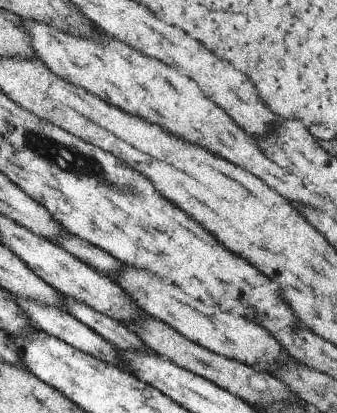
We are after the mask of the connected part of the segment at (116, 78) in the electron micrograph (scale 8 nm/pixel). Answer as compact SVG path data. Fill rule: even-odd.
M23 20L23 25L33 40L33 47L38 58L54 70L54 74L62 74L66 82L74 82L76 86L104 98L112 106L138 116L146 118L152 124L160 124L170 134L192 142L196 146L206 146L212 154L226 158L230 164L242 166L244 170L252 172L256 178L266 182L272 190L288 198L290 202L298 202L302 206L318 206L317 198L310 194L302 184L301 178L287 173L274 162L270 162L262 150L258 148L256 140L248 136L220 106L214 106L192 78L178 74L174 68L166 66L156 58L146 58L134 47L126 46L122 41L106 40L96 42L96 39L83 39L70 33L62 32L49 24Z

